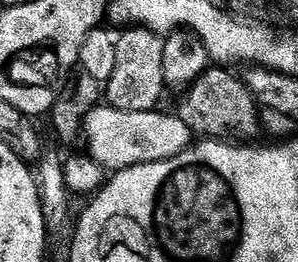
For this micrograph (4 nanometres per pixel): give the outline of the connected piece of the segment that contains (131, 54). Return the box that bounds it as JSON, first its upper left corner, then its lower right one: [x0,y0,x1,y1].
[105,26,167,111]

